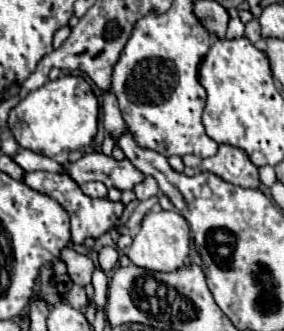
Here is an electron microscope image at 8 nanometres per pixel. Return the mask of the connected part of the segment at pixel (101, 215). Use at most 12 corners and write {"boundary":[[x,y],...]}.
{"boundary":[[26,172],[24,184],[60,202],[72,244],[98,238],[124,204],[88,198],[68,174]]}

